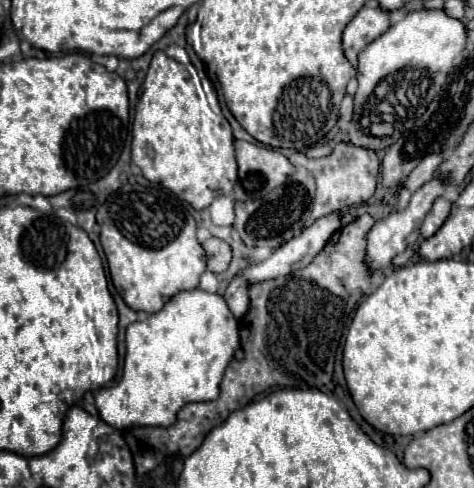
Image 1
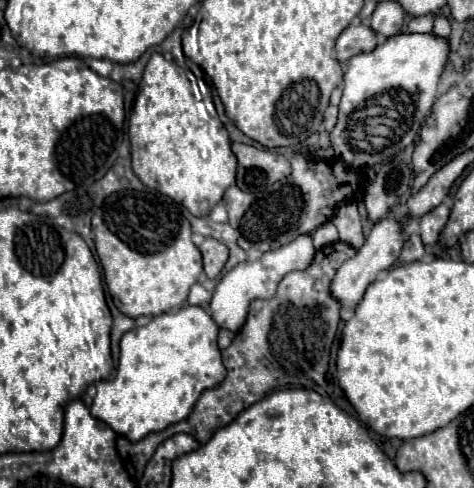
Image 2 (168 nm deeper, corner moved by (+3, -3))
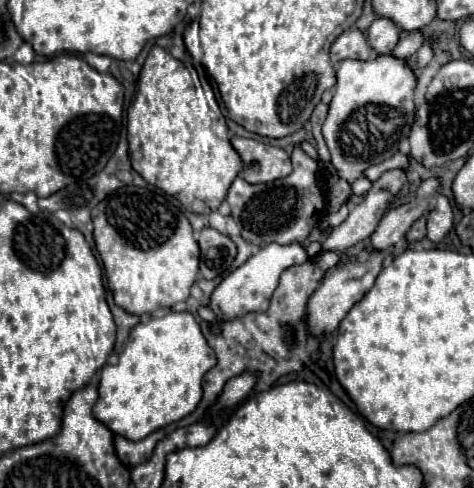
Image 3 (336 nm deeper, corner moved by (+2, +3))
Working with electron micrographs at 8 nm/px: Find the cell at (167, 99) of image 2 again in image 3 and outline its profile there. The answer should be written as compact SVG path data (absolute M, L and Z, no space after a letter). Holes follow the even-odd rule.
M154 46L138 76L138 92L128 108L128 146L132 168L152 186L174 196L186 210L196 214L210 214L218 210L228 194L232 180L242 170L240 156L232 150L226 119L222 115L213 90L207 80L199 76L193 66L186 66L172 58L160 46Z

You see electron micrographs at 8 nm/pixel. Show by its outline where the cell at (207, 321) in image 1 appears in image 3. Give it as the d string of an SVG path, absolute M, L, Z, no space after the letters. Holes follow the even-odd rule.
M170 312L162 318L152 318L146 324L140 322L130 330L130 338L120 354L120 362L116 366L104 366L100 372L100 396L92 408L94 418L114 434L120 434L128 440L142 440L154 430L178 422L194 412L202 398L202 378L212 366L216 366L216 356L206 344L206 338L202 336L200 326L190 312Z

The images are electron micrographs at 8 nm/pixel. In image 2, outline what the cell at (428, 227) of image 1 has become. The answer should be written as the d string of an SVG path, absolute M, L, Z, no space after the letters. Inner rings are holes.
M439 204L437 208L433 208L425 216L421 216L421 220L419 220L419 236L421 236L423 244L427 244L427 246L437 244L439 234L443 230L447 218L449 218L449 208L445 204Z

